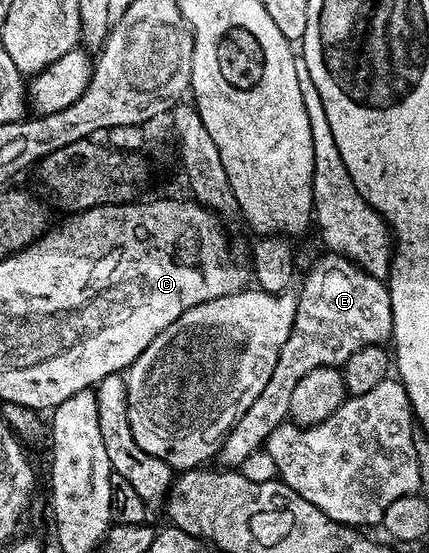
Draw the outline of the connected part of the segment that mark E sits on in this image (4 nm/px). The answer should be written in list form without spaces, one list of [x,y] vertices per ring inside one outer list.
[[[334,254],[326,255],[308,270],[303,285],[297,288],[295,321],[289,330],[289,338],[285,338],[285,346],[281,346],[281,354],[277,354],[277,366],[273,366],[273,374],[269,374],[269,382],[265,382],[261,394],[257,394],[253,406],[249,406],[249,410],[243,412],[231,431],[223,437],[223,443],[219,445],[217,453],[217,460],[223,463],[220,465],[242,466],[245,458],[249,458],[249,454],[260,451],[267,435],[288,419],[289,397],[293,394],[293,386],[297,386],[297,382],[301,382],[301,378],[305,378],[309,370],[339,368],[349,358],[353,358],[357,350],[368,348],[370,344],[383,346],[391,340],[393,310],[386,283],[373,278],[373,274],[369,274],[352,260]]]

